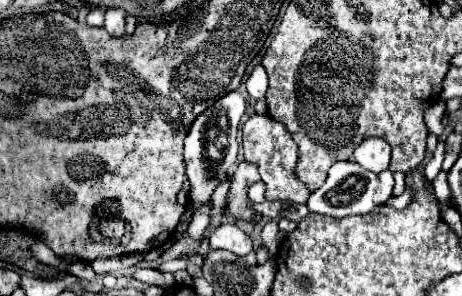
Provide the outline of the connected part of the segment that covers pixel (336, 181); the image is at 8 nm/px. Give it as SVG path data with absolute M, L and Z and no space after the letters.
M350 160L336 162L328 172L326 182L316 192L310 194L306 206L310 212L334 216L334 218L344 218L350 214L368 214L372 208L384 204L386 198L390 198L392 188L394 188L394 178L390 170L376 174Z

